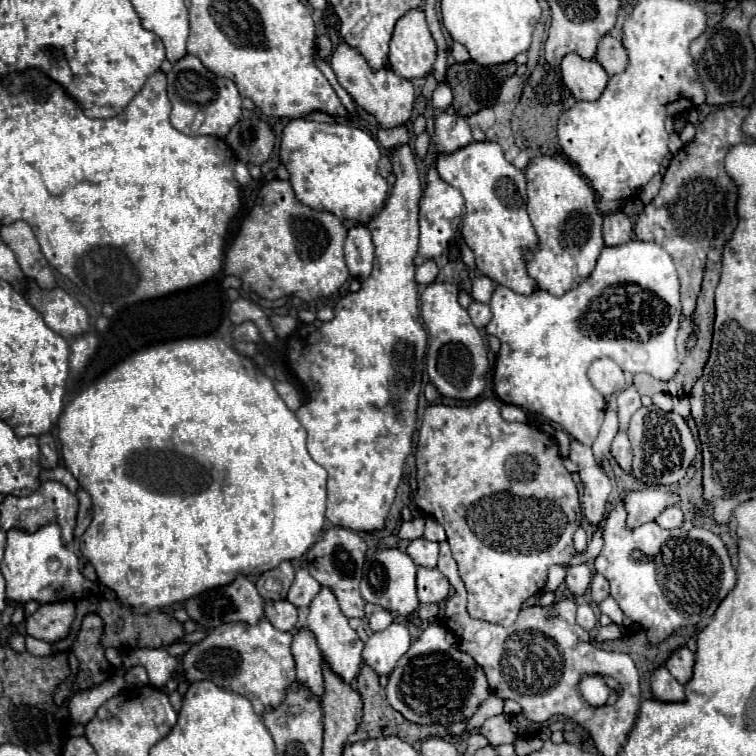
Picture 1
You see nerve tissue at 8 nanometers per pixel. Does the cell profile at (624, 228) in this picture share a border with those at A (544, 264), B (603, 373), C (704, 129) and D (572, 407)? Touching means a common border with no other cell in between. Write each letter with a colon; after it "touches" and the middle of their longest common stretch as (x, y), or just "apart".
A: touches (601, 231)
B: apart
C: touches (633, 230)
D: touches (619, 244)

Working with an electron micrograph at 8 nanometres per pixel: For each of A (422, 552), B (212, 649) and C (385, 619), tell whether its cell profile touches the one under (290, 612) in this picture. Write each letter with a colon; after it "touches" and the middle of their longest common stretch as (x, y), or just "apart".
A: apart
B: touches (276, 627)
C: apart

